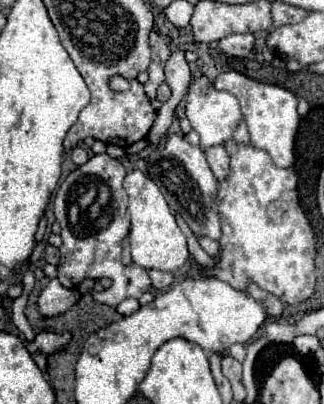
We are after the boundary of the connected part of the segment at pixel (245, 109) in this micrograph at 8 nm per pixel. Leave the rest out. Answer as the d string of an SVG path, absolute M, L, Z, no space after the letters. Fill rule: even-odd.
M238 71L220 73L214 79L214 87L220 91L228 91L234 97L238 97L244 123L250 131L252 145L256 149L266 151L278 167L292 167L292 163L294 163L294 139L296 139L298 125L300 125L300 117L296 111L298 97L284 87L254 81L254 79L246 77L244 73L238 73Z

